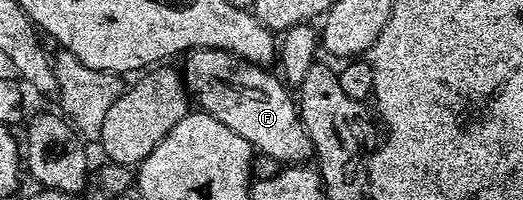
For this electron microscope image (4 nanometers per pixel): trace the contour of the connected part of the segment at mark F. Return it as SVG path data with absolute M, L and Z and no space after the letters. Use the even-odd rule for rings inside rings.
M218 47L195 49L186 56L185 82L200 108L221 125L245 137L256 152L276 159L279 165L303 165L312 158L313 144L299 119L296 100L286 91L278 74L270 75L258 63L250 63ZM191 55L191 56L189 56ZM188 58L188 59L187 59ZM284 87L284 88L283 88Z

